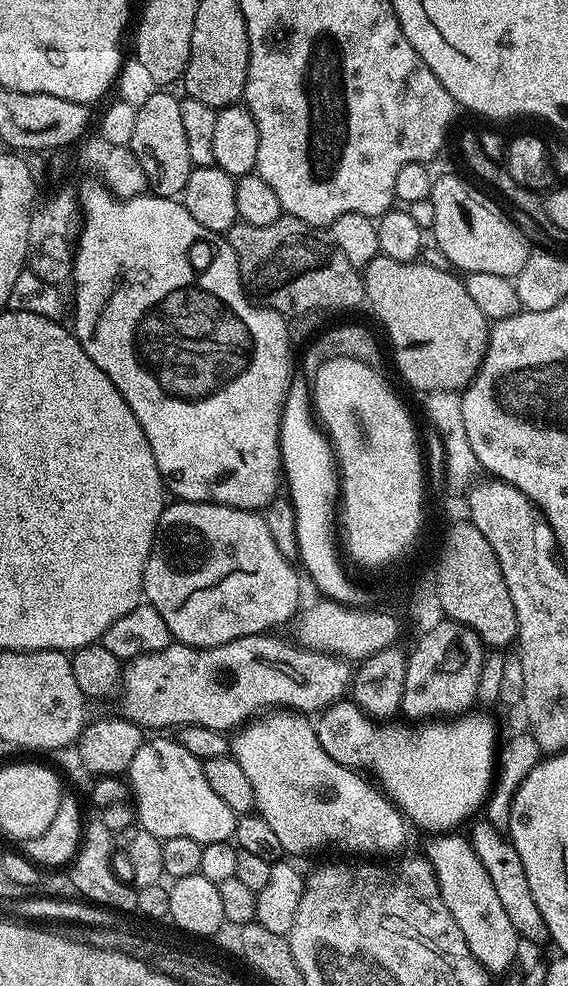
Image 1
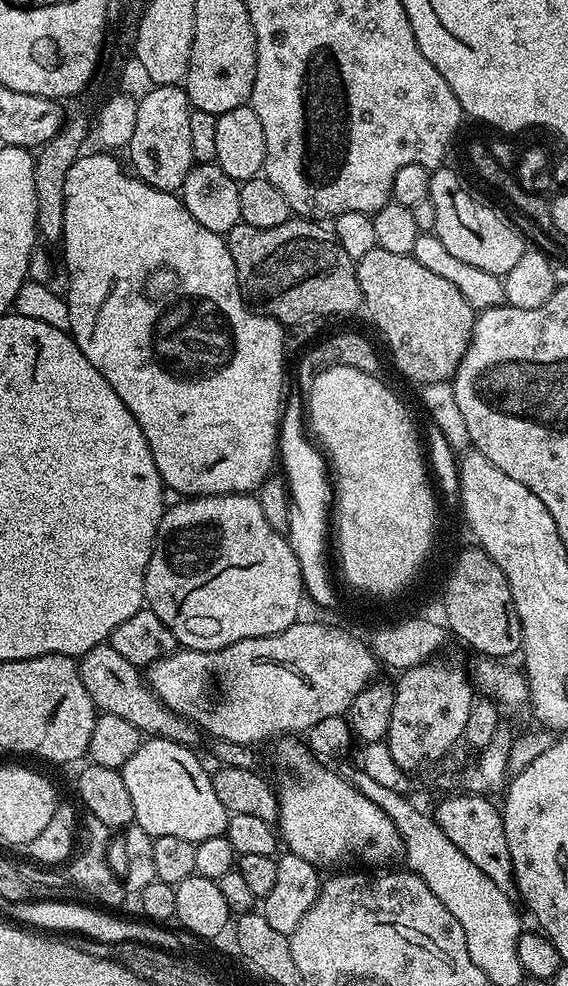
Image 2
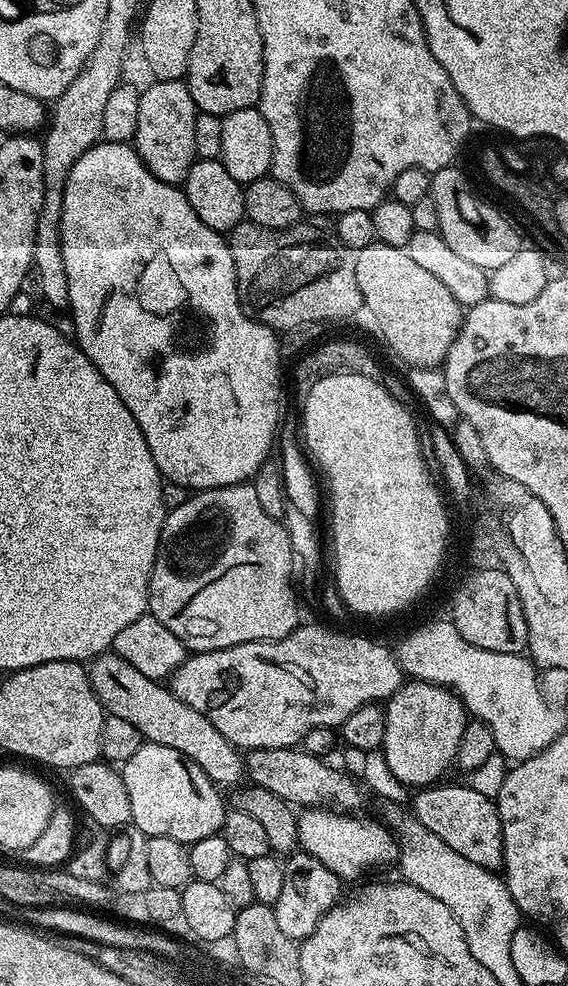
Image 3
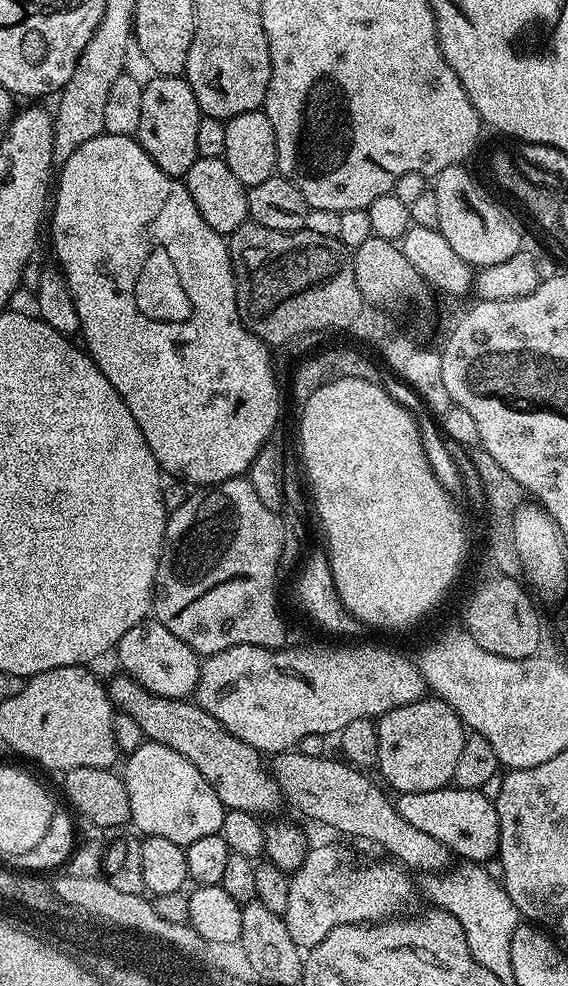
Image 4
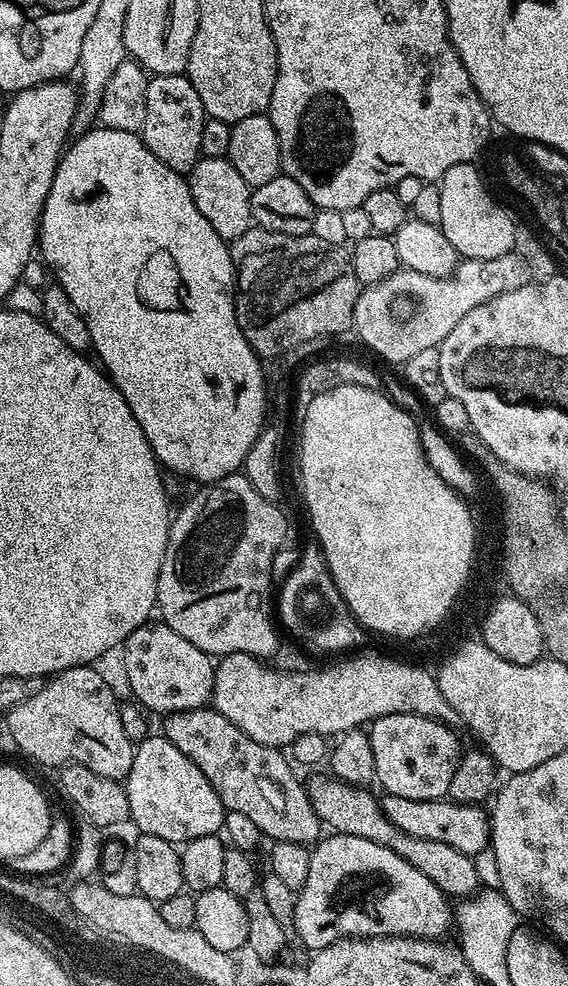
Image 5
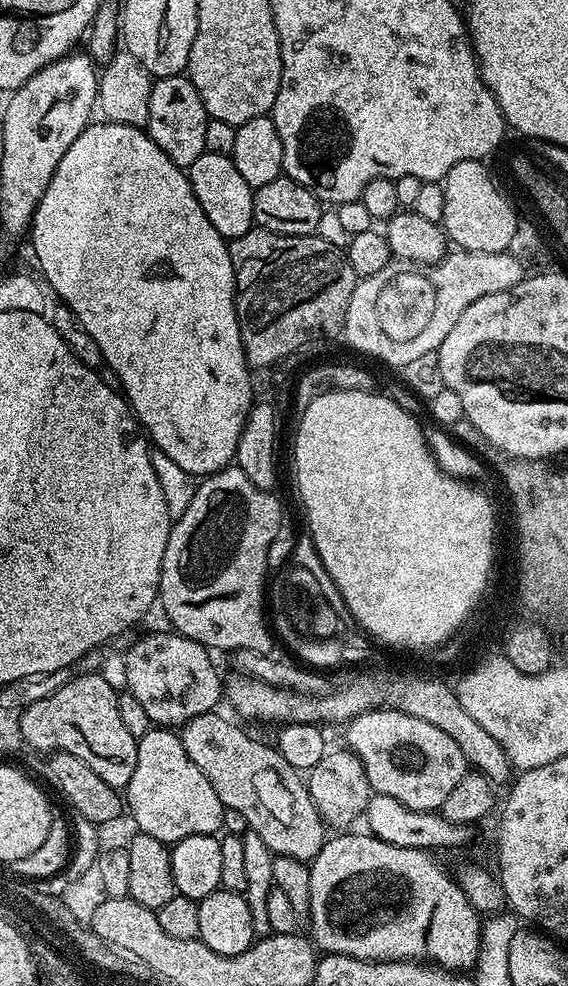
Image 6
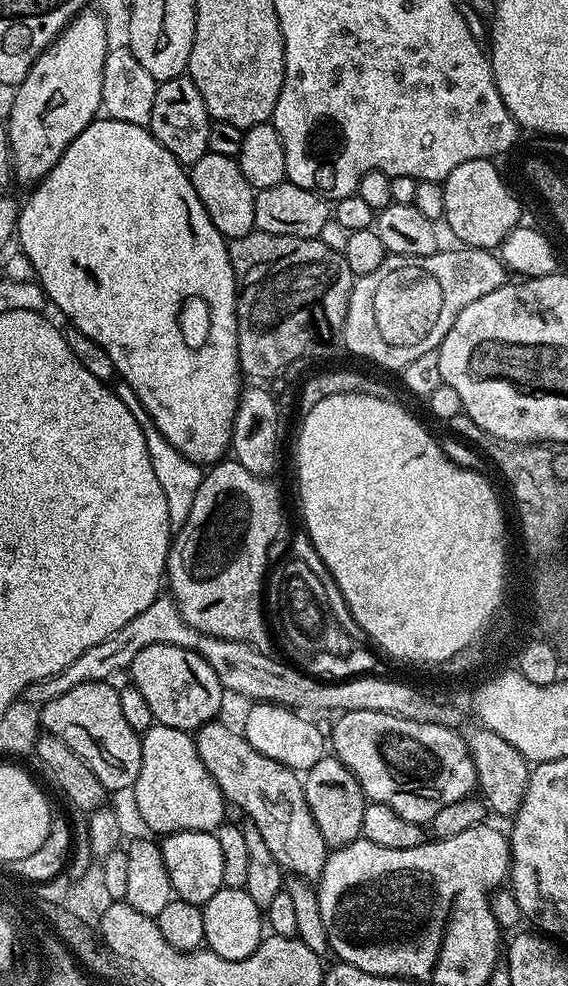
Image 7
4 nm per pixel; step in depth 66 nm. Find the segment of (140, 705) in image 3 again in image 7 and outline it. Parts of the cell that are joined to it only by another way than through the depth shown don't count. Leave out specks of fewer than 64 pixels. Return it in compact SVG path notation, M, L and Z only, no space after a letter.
M212 720L194 733L198 758L202 758L206 770L210 770L210 778L218 782L225 801L242 806L245 817L262 830L266 846L270 846L285 873L309 882L319 881L330 849L306 806L301 777L291 768L274 762L274 758L258 754L258 750L246 742L243 731L236 729L235 732L222 721Z

